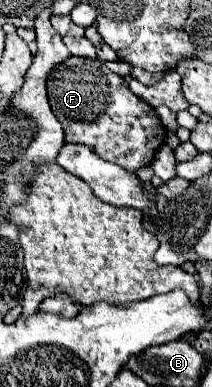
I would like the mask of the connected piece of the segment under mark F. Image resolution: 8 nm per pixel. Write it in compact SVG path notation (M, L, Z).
M70 57L56 65L48 77L48 99L64 127L66 143L86 145L102 159L130 173L148 167L166 139L166 129L154 107L138 99L124 85L124 79L114 75L100 59Z

